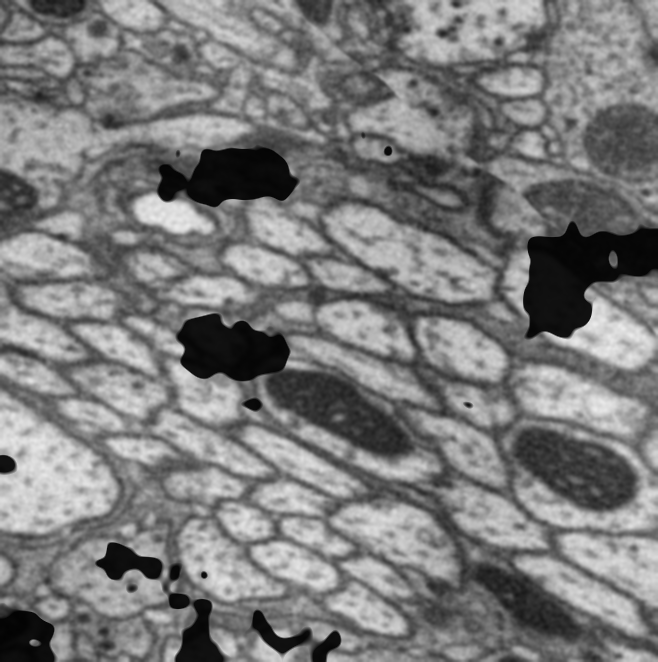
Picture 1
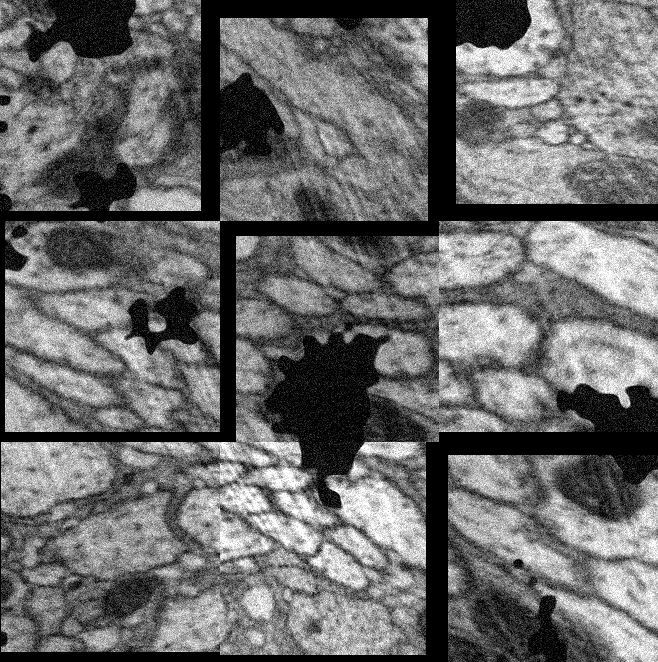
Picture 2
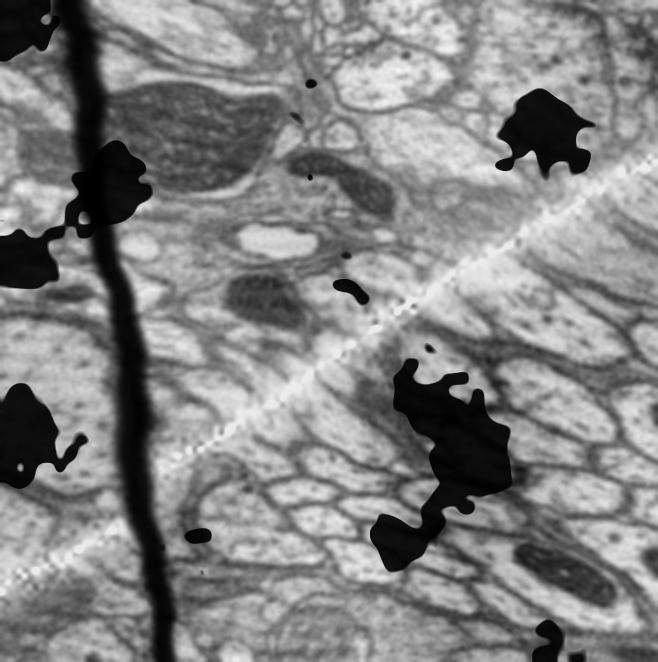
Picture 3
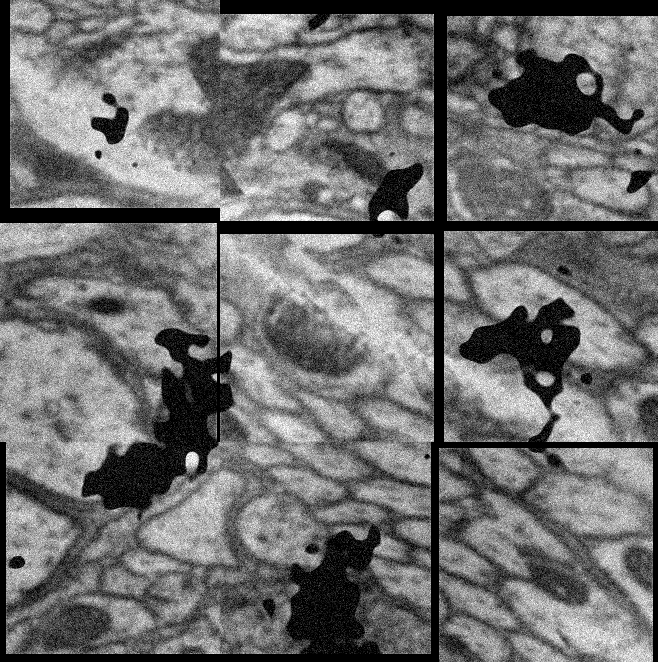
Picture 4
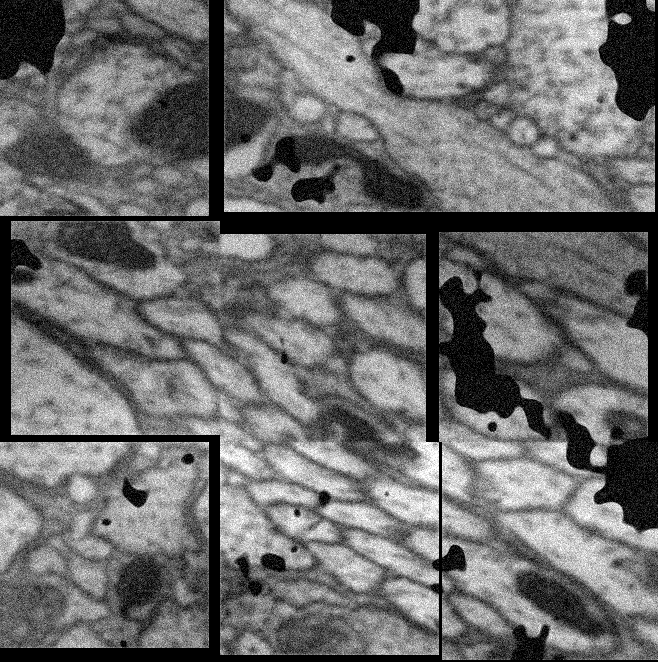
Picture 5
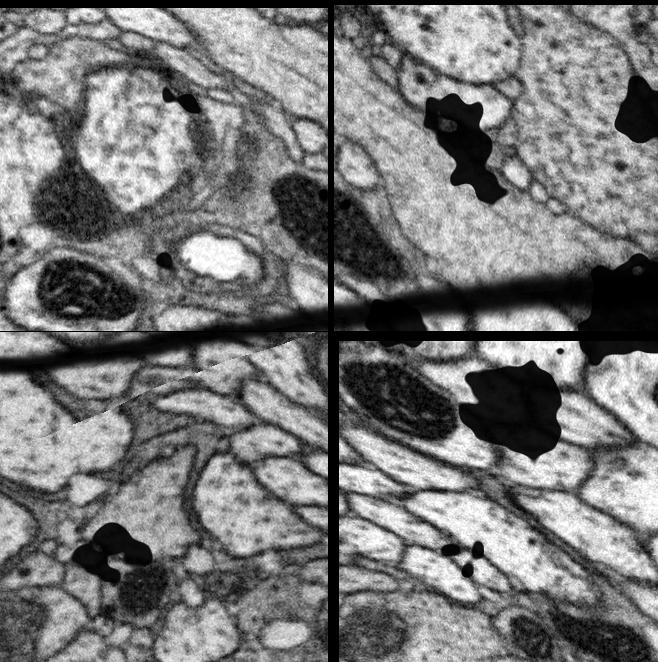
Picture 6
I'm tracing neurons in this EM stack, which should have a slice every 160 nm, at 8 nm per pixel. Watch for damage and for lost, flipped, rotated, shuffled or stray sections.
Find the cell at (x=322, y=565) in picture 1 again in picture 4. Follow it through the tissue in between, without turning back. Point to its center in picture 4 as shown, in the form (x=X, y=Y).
(x=418, y=587)

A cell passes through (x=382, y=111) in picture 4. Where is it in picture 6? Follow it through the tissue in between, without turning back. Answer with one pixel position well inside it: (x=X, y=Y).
(x=356, y=165)

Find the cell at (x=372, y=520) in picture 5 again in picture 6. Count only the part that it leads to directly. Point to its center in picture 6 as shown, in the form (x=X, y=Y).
(x=370, y=483)

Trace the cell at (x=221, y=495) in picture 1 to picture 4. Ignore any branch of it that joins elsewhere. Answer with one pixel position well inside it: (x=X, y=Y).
(x=348, y=511)

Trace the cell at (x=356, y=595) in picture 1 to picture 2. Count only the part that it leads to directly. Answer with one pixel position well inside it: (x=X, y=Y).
(x=333, y=562)

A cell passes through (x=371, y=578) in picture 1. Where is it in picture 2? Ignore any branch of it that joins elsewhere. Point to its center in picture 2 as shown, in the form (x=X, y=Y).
(x=354, y=541)

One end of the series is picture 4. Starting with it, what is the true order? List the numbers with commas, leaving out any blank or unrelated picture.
4, 3, 5, 6, 2, 1

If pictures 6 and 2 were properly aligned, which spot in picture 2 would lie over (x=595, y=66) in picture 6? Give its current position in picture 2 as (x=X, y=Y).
(x=631, y=46)

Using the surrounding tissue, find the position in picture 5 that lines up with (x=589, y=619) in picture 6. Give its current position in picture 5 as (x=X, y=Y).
(x=574, y=648)

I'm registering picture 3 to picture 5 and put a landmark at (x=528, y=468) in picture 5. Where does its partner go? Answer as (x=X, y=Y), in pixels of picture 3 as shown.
(x=549, y=463)

